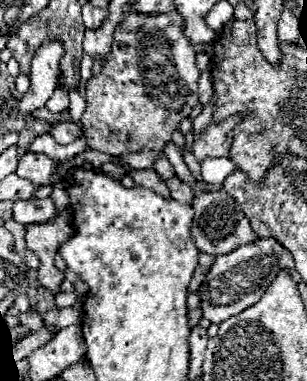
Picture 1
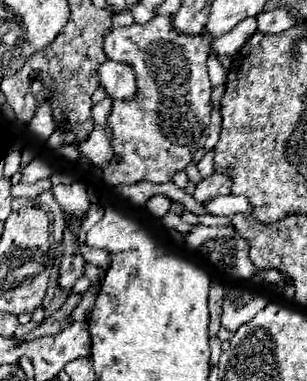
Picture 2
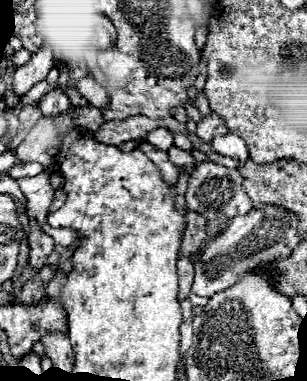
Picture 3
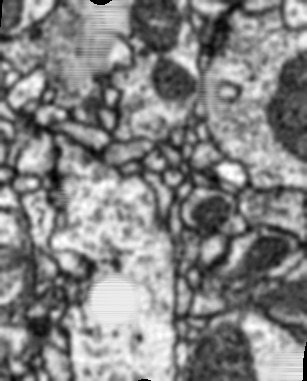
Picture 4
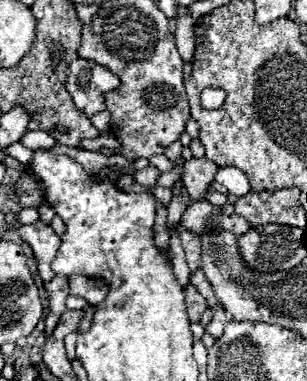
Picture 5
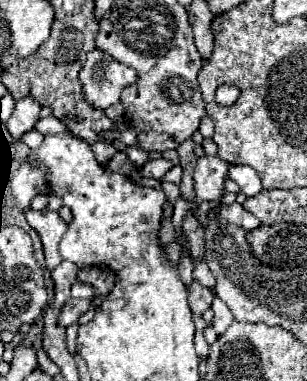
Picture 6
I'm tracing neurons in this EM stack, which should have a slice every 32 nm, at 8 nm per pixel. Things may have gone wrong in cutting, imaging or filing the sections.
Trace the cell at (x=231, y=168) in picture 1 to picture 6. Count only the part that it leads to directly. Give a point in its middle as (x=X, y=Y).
(x=247, y=178)

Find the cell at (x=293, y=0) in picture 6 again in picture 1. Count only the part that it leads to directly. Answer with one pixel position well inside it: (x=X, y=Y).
(x=288, y=29)

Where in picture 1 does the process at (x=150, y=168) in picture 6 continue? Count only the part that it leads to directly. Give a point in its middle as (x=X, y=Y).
(x=166, y=170)

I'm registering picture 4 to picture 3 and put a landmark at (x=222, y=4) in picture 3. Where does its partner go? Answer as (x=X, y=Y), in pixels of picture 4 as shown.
(x=225, y=26)

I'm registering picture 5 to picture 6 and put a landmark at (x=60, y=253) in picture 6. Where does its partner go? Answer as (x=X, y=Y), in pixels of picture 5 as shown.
(x=54, y=265)

